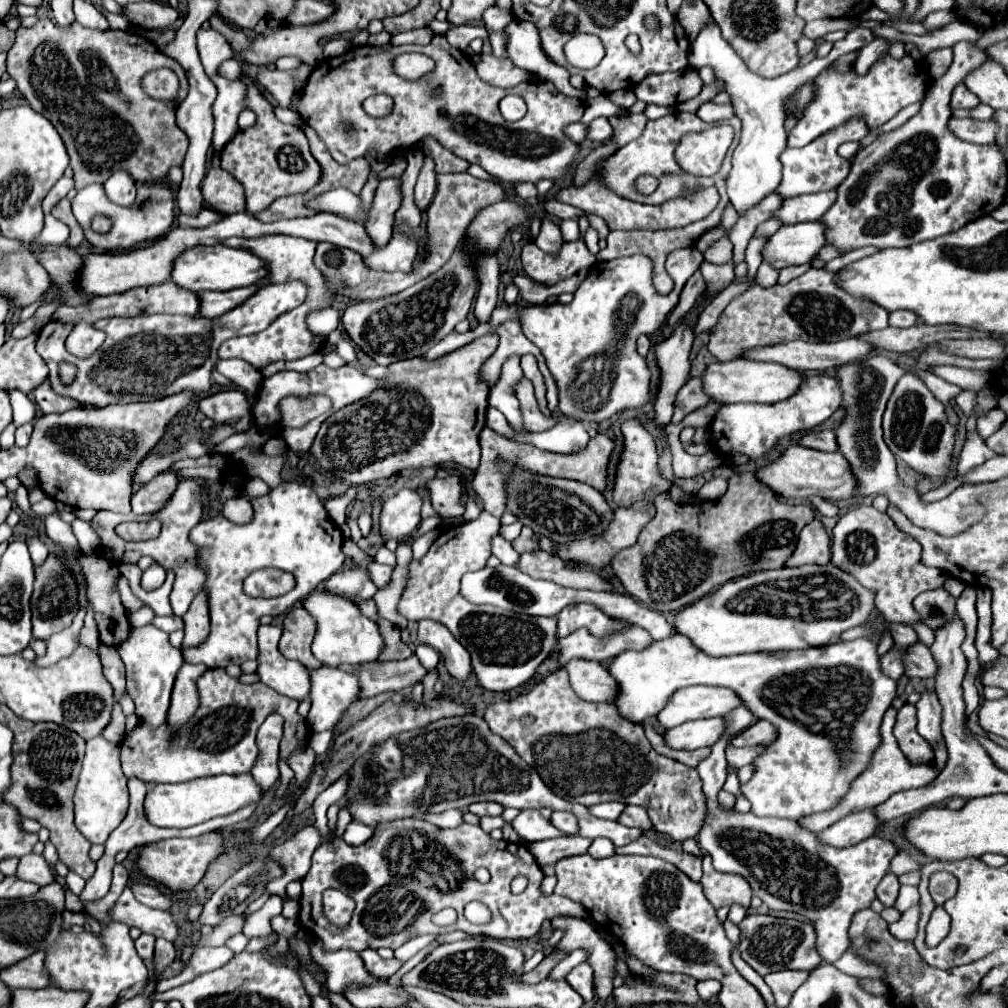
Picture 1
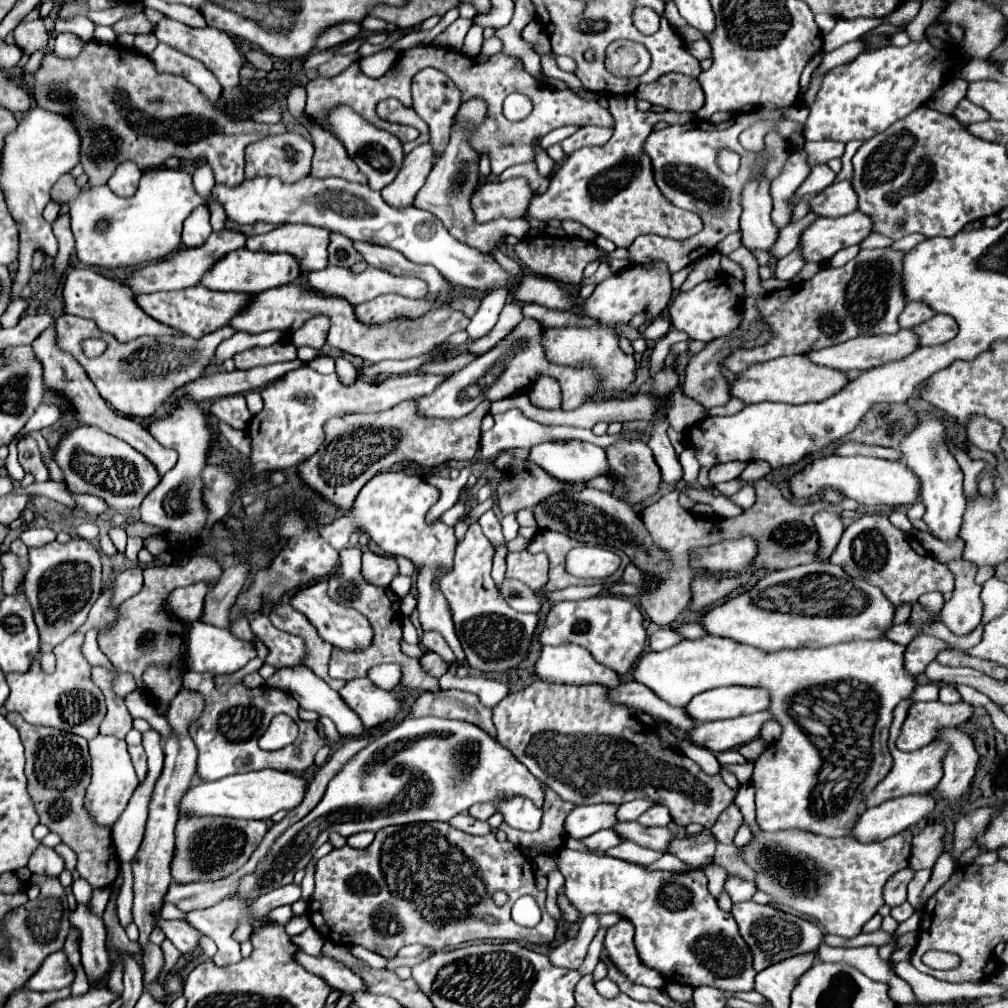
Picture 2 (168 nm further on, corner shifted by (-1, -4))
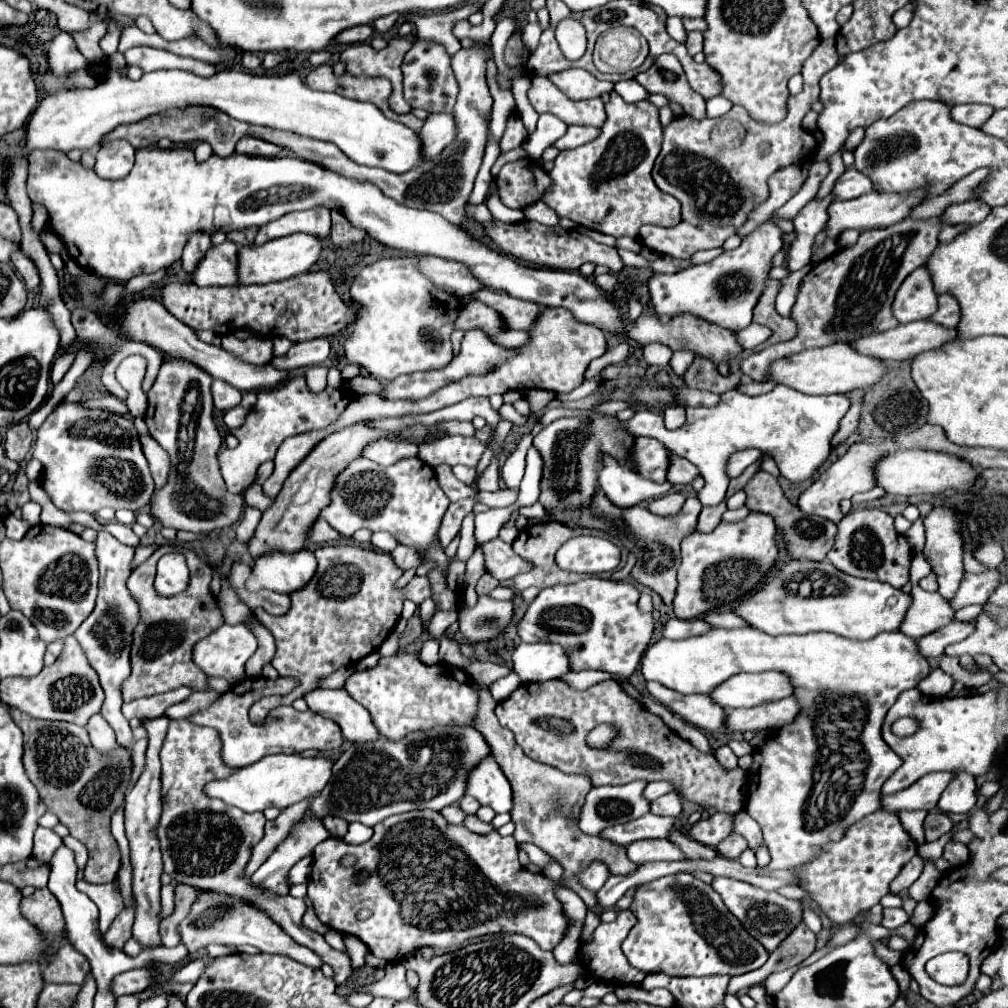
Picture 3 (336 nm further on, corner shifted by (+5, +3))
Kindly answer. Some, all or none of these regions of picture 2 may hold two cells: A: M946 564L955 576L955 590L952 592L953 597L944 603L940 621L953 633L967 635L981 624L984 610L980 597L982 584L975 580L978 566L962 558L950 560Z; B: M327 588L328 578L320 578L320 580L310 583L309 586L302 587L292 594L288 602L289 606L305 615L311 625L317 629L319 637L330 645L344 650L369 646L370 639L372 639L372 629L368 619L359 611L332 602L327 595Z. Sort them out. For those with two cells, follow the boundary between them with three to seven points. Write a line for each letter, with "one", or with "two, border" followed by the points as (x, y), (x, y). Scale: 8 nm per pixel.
A: one
B: one

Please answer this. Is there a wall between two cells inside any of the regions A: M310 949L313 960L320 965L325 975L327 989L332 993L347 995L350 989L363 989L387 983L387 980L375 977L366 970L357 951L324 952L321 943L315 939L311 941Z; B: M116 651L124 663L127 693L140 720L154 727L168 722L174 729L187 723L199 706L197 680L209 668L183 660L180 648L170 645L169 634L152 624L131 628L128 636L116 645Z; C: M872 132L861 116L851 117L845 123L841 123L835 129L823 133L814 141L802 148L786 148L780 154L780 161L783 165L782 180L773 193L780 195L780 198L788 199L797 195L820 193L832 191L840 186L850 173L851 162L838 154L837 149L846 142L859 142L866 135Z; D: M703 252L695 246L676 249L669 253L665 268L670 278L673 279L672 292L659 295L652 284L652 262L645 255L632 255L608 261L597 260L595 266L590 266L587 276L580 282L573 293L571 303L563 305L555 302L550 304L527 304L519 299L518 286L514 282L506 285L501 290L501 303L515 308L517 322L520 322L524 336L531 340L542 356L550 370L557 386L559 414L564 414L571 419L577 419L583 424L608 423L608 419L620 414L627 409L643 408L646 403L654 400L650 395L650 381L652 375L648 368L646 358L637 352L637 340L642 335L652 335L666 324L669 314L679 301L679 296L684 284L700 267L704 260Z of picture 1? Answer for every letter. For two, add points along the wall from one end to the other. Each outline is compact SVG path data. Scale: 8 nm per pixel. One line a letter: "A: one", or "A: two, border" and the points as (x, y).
A: one
B: two, border (183, 660), (173, 680), (166, 713), (167, 721)
C: one
D: one

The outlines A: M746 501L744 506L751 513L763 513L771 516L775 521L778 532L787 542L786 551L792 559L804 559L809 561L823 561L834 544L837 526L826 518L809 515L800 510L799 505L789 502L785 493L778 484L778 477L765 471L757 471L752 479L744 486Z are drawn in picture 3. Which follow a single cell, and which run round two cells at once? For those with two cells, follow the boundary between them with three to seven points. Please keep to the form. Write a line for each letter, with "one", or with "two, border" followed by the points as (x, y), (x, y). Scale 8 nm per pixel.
A: one

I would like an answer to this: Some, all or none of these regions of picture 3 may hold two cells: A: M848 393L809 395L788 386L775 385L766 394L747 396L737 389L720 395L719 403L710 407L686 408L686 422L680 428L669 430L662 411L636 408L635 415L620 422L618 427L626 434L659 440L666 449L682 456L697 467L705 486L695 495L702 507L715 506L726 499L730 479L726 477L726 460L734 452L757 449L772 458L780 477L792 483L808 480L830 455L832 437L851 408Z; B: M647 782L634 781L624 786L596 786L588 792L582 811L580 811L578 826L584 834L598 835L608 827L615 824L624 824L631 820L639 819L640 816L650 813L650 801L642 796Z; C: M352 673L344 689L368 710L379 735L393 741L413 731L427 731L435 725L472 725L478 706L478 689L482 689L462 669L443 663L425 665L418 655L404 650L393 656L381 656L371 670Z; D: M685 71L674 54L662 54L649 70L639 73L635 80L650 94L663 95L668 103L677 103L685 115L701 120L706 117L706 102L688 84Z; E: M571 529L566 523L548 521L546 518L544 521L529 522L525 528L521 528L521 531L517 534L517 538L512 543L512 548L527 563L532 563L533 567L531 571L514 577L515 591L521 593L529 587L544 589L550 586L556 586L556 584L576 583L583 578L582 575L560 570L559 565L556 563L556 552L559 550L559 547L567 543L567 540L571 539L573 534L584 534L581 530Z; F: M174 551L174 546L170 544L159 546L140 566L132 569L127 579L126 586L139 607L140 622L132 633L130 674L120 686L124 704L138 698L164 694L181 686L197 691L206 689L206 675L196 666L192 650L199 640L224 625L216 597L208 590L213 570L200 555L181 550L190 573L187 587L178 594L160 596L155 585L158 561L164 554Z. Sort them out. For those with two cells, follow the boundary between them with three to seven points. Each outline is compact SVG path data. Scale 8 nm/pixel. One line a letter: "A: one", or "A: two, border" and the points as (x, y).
A: one
B: one
C: one
D: one
E: one
F: one

